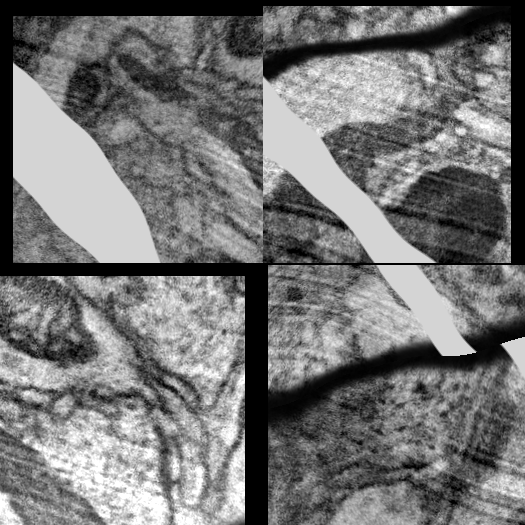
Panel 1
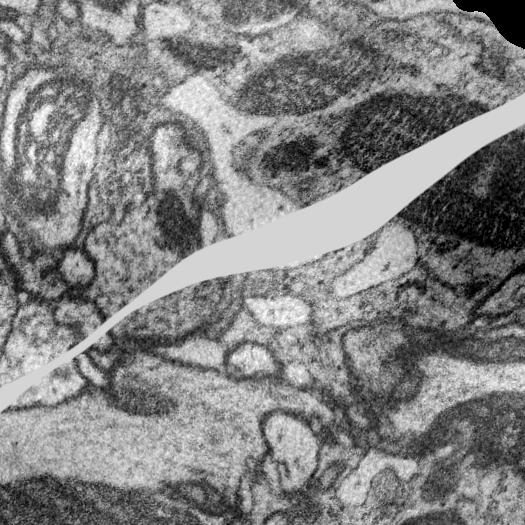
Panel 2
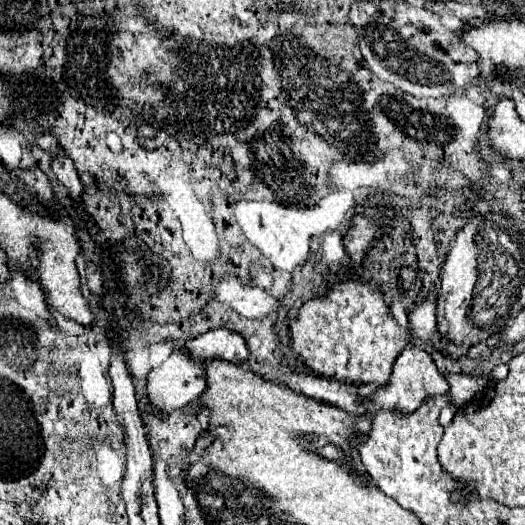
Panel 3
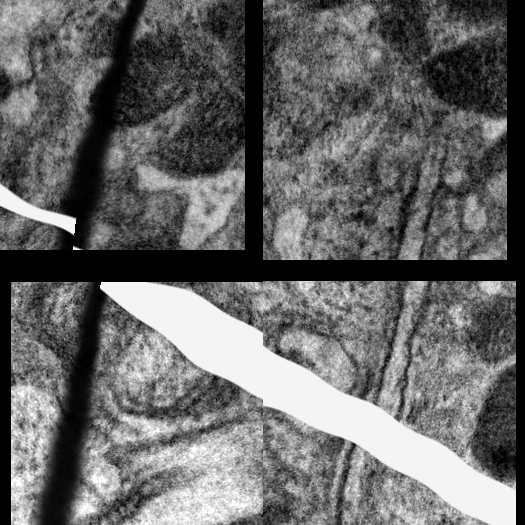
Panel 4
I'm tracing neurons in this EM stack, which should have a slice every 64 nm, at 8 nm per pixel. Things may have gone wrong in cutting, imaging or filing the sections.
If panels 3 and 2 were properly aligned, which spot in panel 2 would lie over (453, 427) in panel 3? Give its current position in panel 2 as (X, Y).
(11, 299)

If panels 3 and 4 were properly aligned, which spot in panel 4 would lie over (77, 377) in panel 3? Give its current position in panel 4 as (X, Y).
(441, 366)

